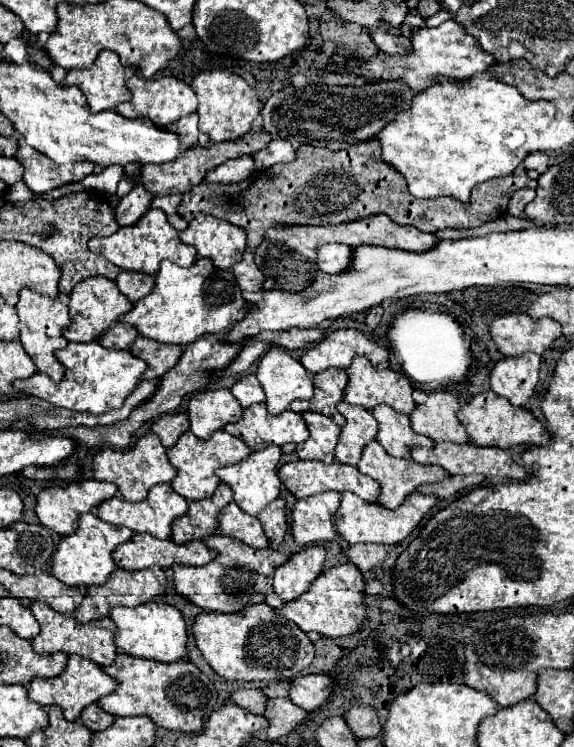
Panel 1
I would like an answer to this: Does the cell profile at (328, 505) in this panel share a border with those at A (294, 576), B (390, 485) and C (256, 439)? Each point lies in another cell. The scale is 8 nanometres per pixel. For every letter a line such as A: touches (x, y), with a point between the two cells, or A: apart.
A: touches (311, 545)
B: apart
C: apart

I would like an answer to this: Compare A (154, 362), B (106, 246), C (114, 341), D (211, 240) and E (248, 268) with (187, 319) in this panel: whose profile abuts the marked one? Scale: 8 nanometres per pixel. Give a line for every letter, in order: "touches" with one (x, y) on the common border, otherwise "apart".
A: touches (161, 343)
B: touches (174, 263)
C: touches (131, 325)
D: touches (212, 263)
E: touches (234, 280)

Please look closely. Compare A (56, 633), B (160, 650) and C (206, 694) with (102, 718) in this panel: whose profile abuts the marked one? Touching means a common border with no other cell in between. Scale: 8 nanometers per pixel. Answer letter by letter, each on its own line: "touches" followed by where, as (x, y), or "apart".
A: apart
B: apart
C: touches (104, 710)

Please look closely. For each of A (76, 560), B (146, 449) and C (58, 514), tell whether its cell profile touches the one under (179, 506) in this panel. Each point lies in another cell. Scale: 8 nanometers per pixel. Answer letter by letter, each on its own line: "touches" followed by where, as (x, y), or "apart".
A: touches (113, 524)
B: touches (146, 495)
C: touches (104, 500)

